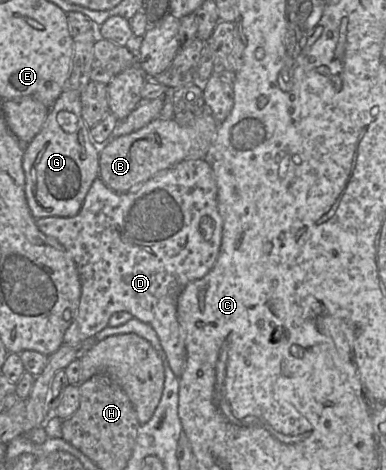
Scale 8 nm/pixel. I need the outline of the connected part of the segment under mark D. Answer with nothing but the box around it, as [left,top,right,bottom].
[36,159,222,377]

